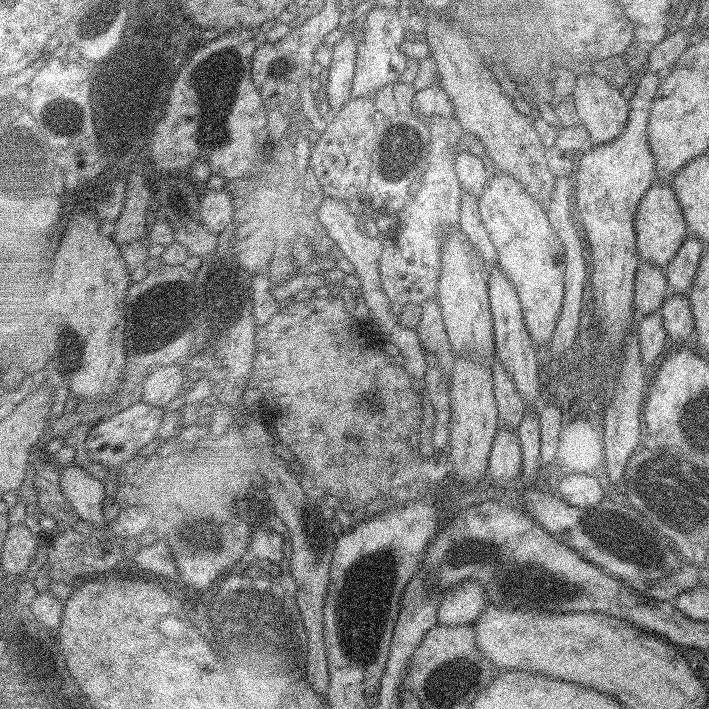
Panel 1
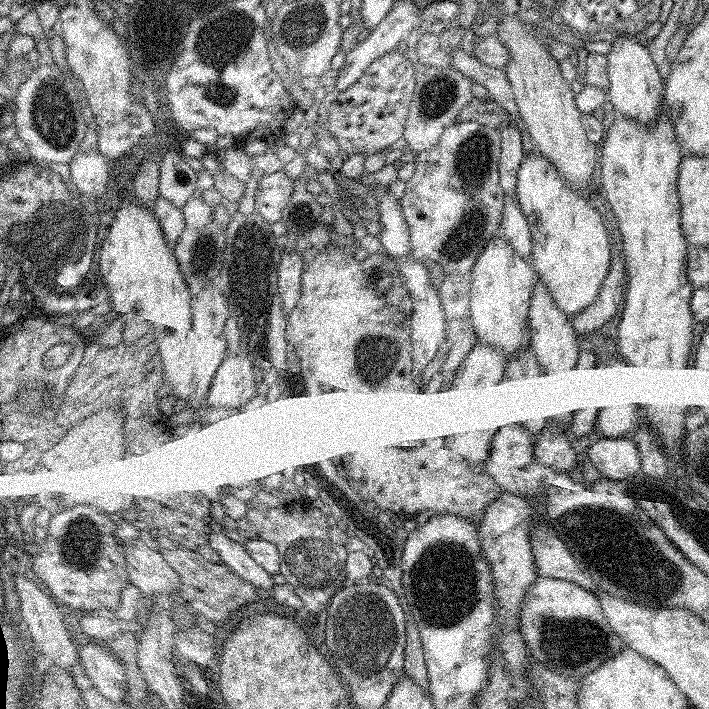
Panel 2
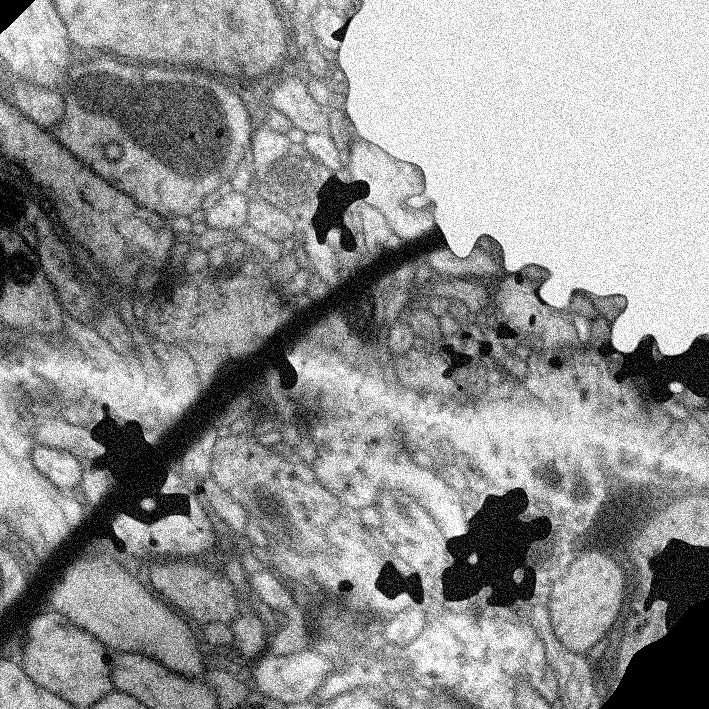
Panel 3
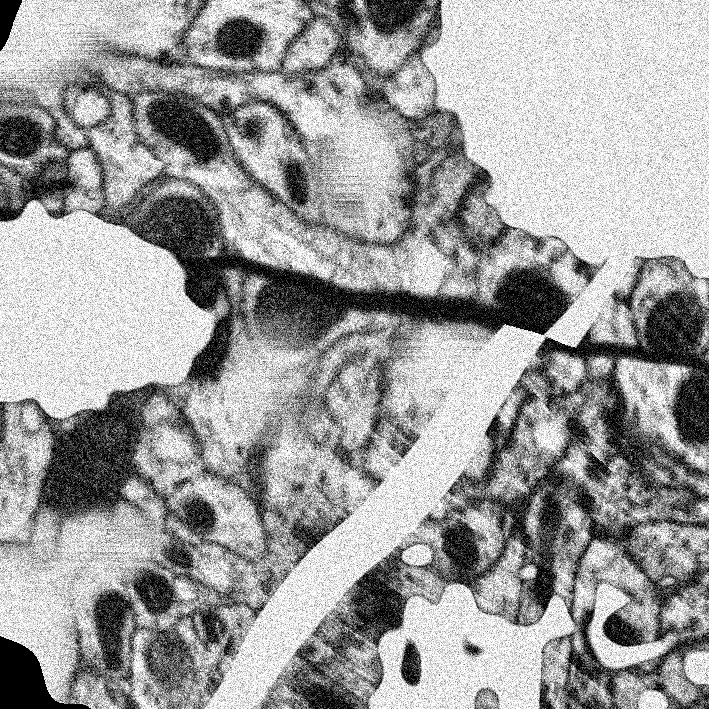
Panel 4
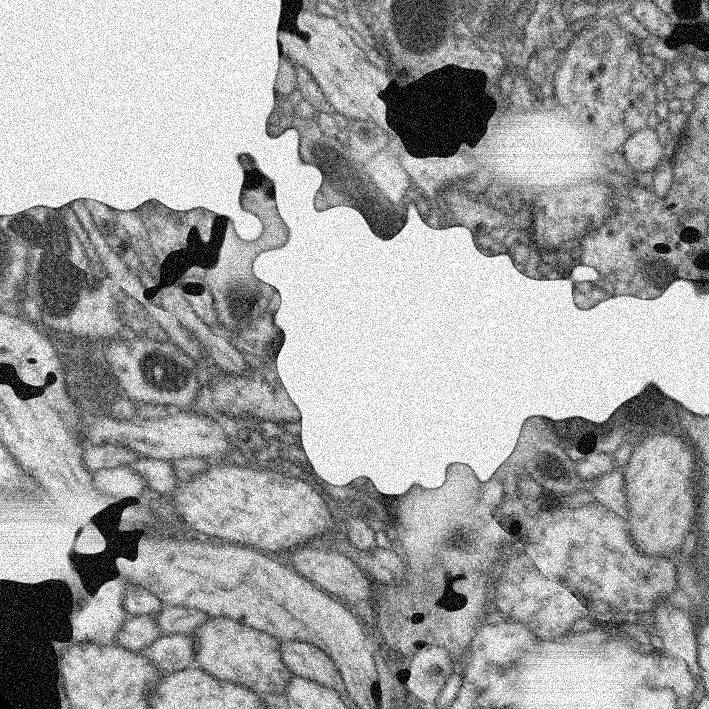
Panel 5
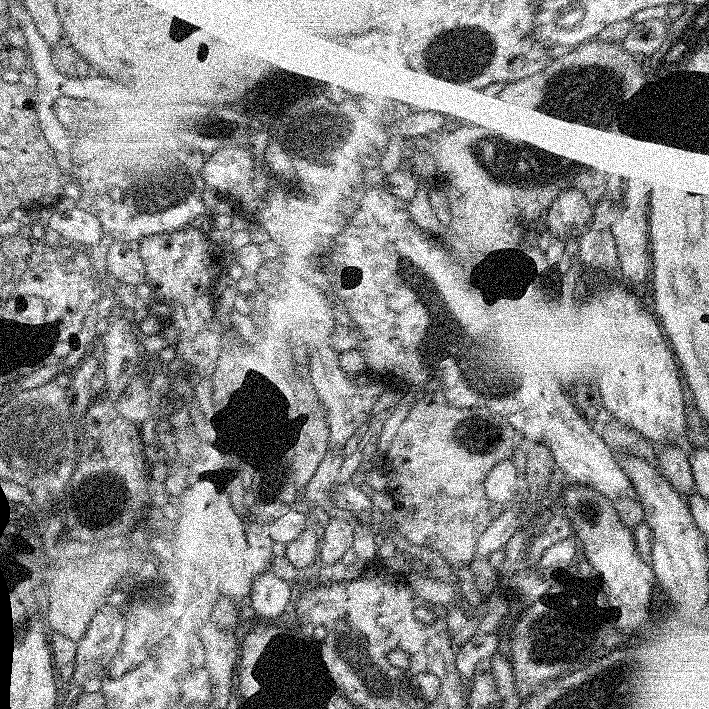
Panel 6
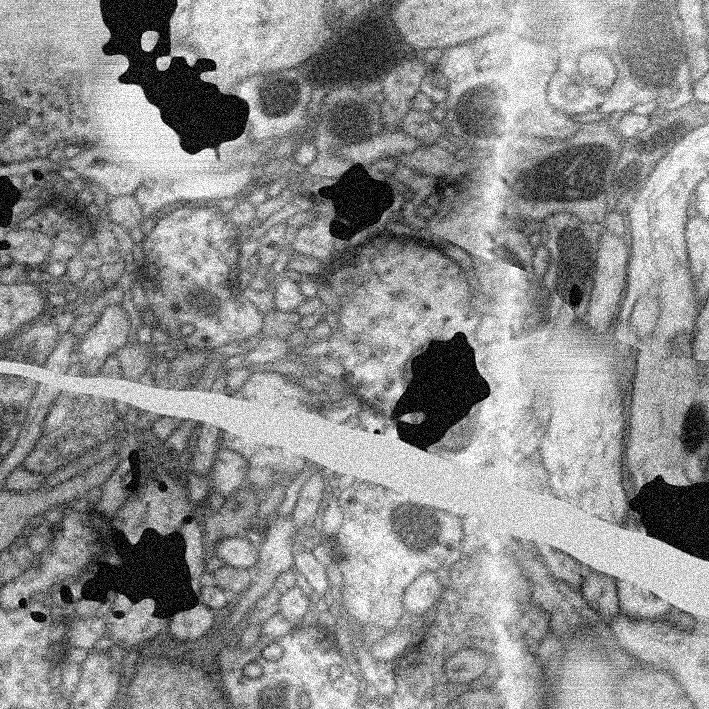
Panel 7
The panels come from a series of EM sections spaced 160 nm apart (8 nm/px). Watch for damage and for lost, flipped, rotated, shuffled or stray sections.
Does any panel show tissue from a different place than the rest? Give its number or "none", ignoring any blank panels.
4

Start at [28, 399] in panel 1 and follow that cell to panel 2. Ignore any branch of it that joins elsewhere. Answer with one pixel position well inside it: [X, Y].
[86, 460]

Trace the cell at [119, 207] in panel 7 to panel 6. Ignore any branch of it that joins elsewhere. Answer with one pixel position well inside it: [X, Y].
[128, 266]

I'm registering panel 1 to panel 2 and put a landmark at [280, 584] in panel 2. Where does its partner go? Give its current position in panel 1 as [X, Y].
[146, 555]

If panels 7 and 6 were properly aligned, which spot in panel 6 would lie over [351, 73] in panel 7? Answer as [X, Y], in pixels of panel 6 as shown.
[304, 99]

